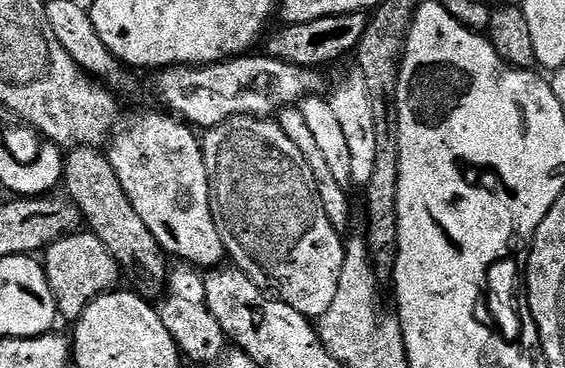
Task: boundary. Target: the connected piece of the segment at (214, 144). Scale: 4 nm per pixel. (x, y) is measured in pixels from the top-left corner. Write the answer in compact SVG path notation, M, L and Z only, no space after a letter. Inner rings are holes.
M234 116L221 122L215 128L206 129L201 136L201 147L205 170L211 183L213 222L217 226L217 234L221 234L223 250L229 257L230 263L241 269L258 288L267 290L270 289L270 284L279 288L278 299L293 306L293 310L297 310L297 314L308 318L324 316L329 310L329 306L333 306L333 298L339 289L341 270L347 254L344 237L335 229L333 222L329 222L329 214L325 214L325 206L321 206L321 194L317 186L317 178L313 174L313 170L309 170L309 162L305 162L305 154L301 154L301 150L297 150L297 146L293 146L293 142L289 142L289 134L285 134L285 130L281 130L278 122L261 116Z

